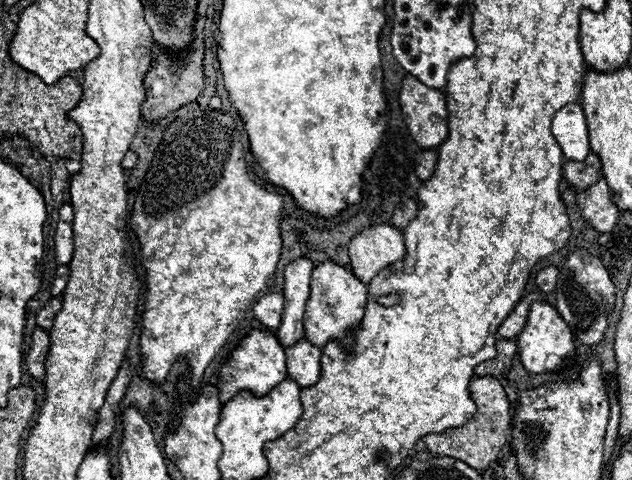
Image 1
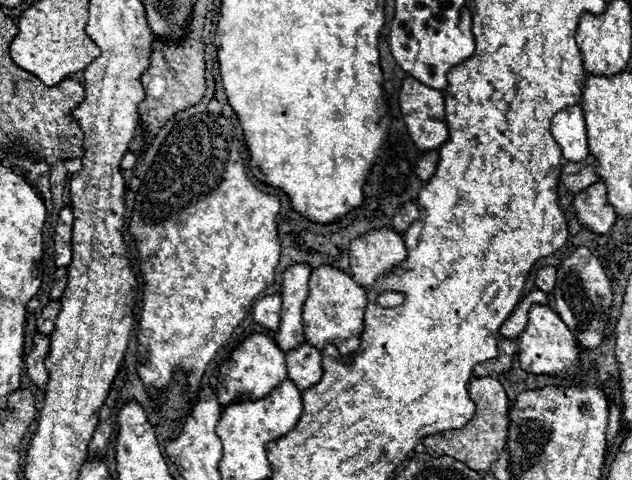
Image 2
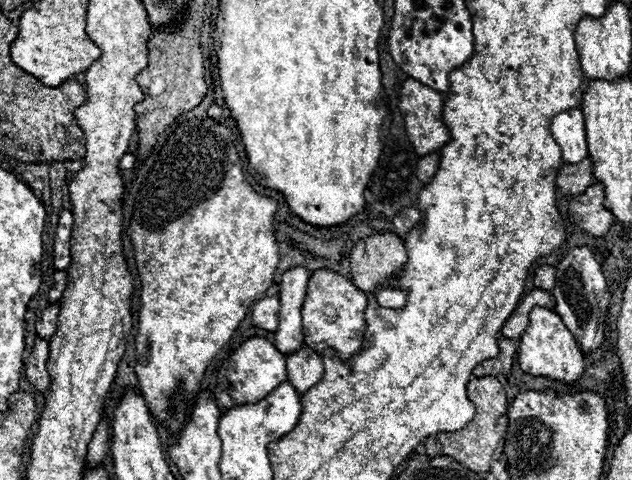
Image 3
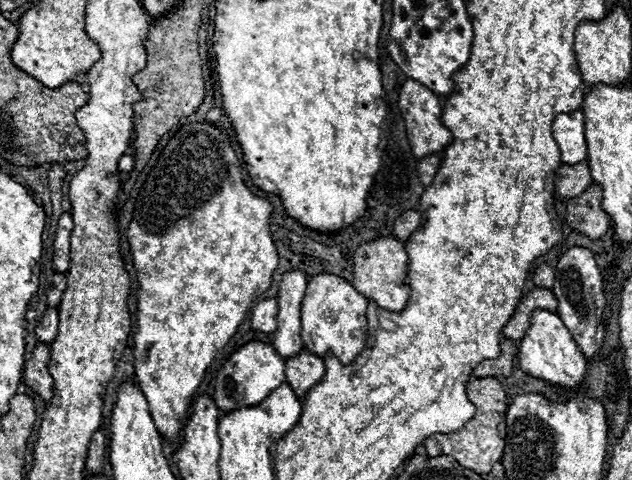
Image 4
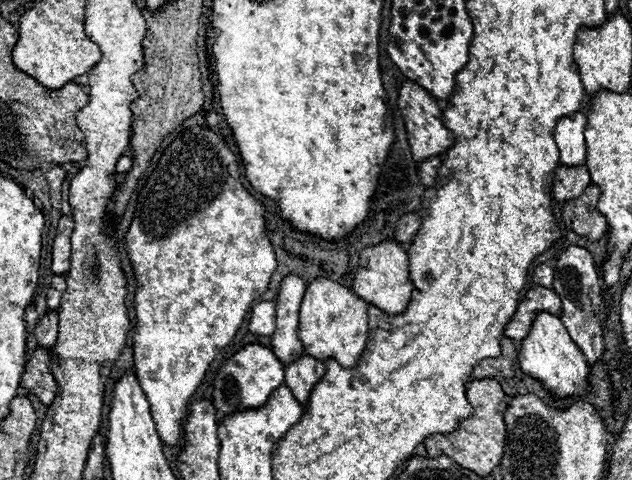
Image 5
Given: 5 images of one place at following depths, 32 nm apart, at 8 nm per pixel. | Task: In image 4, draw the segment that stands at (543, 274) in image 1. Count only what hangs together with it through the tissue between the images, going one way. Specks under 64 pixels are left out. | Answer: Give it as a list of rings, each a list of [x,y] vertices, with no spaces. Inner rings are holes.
[[[548,264],[538,266],[536,272],[534,272],[534,284],[540,286],[540,288],[546,288],[546,290],[552,290],[552,286],[554,286],[554,268],[548,266]]]

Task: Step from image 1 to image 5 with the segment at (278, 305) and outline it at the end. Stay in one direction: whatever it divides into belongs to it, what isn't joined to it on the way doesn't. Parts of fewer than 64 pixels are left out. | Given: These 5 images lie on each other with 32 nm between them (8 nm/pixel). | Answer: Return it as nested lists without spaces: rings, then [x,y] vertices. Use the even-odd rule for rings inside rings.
[[[266,300],[258,302],[252,308],[250,314],[250,332],[252,334],[262,334],[262,336],[272,336],[276,330],[276,302]]]

